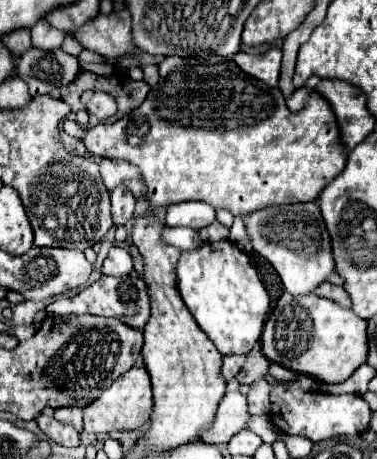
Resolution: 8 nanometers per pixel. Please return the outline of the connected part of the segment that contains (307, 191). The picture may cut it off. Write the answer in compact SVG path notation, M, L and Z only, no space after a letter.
M210 55L206 59L202 57L166 57L160 65L160 81L156 87L152 87L150 95L146 97L146 101L134 109L130 115L118 119L116 123L98 123L92 129L82 129L76 121L64 121L64 129L68 129L68 133L72 137L80 137L86 145L86 149L92 155L100 155L100 157L110 157L110 159L124 159L136 167L142 169L144 175L144 183L148 187L148 195L146 199L150 201L152 209L158 207L168 207L174 203L182 203L182 201L204 201L208 205L212 205L214 209L228 209L234 215L248 215L250 211L258 211L262 207L270 207L270 205L288 205L288 203L306 203L306 201L314 201L318 199L320 191L344 169L346 159L348 159L348 149L342 147L342 139L340 139L340 127L336 121L336 115L330 107L330 103L318 95L316 91L308 97L308 101L304 103L302 111L298 113L290 113L286 103L284 103L284 95L278 87L268 87L266 83L246 75L232 59L224 59L218 55Z

